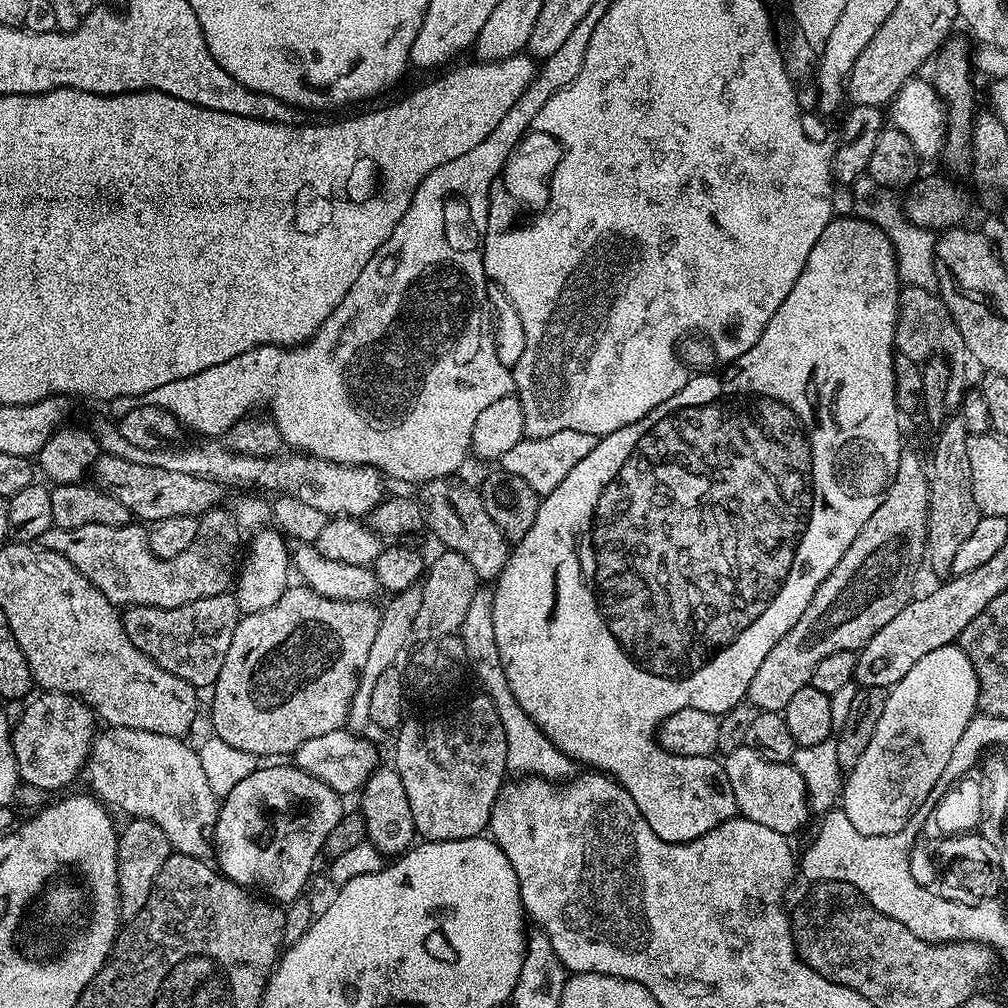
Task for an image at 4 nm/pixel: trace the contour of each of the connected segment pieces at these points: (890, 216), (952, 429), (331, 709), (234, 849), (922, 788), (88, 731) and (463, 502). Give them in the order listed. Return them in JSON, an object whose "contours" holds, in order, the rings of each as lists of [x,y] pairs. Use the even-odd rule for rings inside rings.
{"contours":[[[[858,179],[850,186],[853,208],[851,211],[856,214],[862,213],[863,219],[869,220],[871,224],[876,225],[887,234],[888,240],[896,252],[896,269],[900,275],[901,285],[938,293],[938,274],[934,266],[937,237],[929,229],[910,222],[908,217],[904,215],[903,203],[892,197],[895,195],[876,194],[880,196],[868,196],[864,200],[864,184],[863,179]],[[863,208],[864,212],[860,212]]],[[[948,418],[939,425],[936,436],[936,445],[932,448],[932,460],[930,456],[930,467],[928,468],[928,547],[926,549],[927,567],[932,567],[940,575],[947,577],[952,570],[954,556],[958,549],[974,534],[974,526],[978,526],[982,513],[974,502],[972,493],[972,479],[970,478],[970,457],[966,455],[969,434],[966,426],[960,418]]],[[[289,586],[282,598],[274,602],[274,606],[266,606],[266,610],[249,612],[241,615],[238,626],[234,630],[234,638],[230,641],[230,650],[226,650],[226,662],[222,662],[222,670],[218,674],[215,684],[211,685],[212,692],[212,729],[211,731],[222,742],[235,746],[238,750],[246,750],[257,758],[284,758],[287,754],[294,754],[302,742],[310,742],[310,738],[318,738],[318,734],[330,734],[330,730],[345,727],[350,702],[354,698],[354,690],[360,681],[360,671],[370,654],[370,646],[374,643],[374,636],[378,634],[378,622],[381,609],[375,608],[375,603],[366,600],[331,600],[318,594],[313,588],[307,586]]],[[[272,762],[269,768],[258,766],[250,778],[242,778],[219,805],[214,835],[214,860],[226,878],[243,888],[263,894],[276,902],[301,899],[304,887],[312,876],[316,859],[321,859],[326,834],[338,826],[346,811],[340,793],[330,790],[326,782],[318,782],[292,762]]],[[[959,643],[930,650],[926,658],[918,658],[918,662],[910,666],[910,674],[892,685],[886,698],[886,710],[882,710],[882,718],[878,718],[878,726],[874,729],[874,738],[870,738],[870,746],[866,746],[866,754],[862,754],[858,766],[854,766],[843,781],[842,809],[850,818],[851,825],[862,834],[871,836],[885,836],[902,830],[902,826],[910,822],[911,815],[929,797],[958,738],[962,738],[962,730],[966,730],[973,716],[977,715],[979,703],[978,678],[970,658],[966,658]]],[[[65,692],[39,693],[37,700],[27,701],[28,709],[20,721],[15,721],[12,730],[12,749],[16,765],[20,771],[21,781],[31,786],[44,788],[49,794],[55,793],[55,788],[64,788],[76,775],[85,771],[88,756],[91,754],[92,741],[98,733],[98,720],[88,705],[83,704],[76,696]]],[[[443,476],[429,480],[423,485],[422,507],[426,513],[427,531],[432,531],[444,543],[443,547],[450,552],[458,552],[474,566],[474,574],[481,581],[492,582],[506,566],[510,555],[510,541],[504,537],[502,530],[494,526],[494,518],[486,514],[482,506],[479,487],[471,488],[463,484],[460,478]]]]}

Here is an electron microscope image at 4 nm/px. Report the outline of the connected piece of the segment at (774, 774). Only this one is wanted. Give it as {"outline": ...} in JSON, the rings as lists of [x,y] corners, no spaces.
{"outline":[[[745,746],[727,753],[722,760],[726,770],[726,778],[730,778],[730,790],[734,790],[736,810],[739,815],[745,816],[750,822],[758,822],[767,826],[770,830],[778,830],[778,834],[791,837],[810,817],[808,806],[808,791],[806,782],[802,782],[802,774],[798,774],[795,763],[770,762],[758,754],[758,750],[751,746]]]}

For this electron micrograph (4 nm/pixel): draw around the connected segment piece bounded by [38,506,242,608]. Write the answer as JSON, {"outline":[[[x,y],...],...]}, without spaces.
{"outline":[[[220,506],[204,513],[199,521],[194,542],[190,542],[178,558],[165,560],[158,558],[150,548],[148,529],[140,522],[126,526],[53,526],[40,536],[38,544],[54,554],[62,554],[62,558],[70,561],[111,604],[130,608],[173,608],[198,598],[222,594],[234,584],[234,573],[238,568],[236,551],[240,548],[242,529],[236,525],[231,511]]]}

